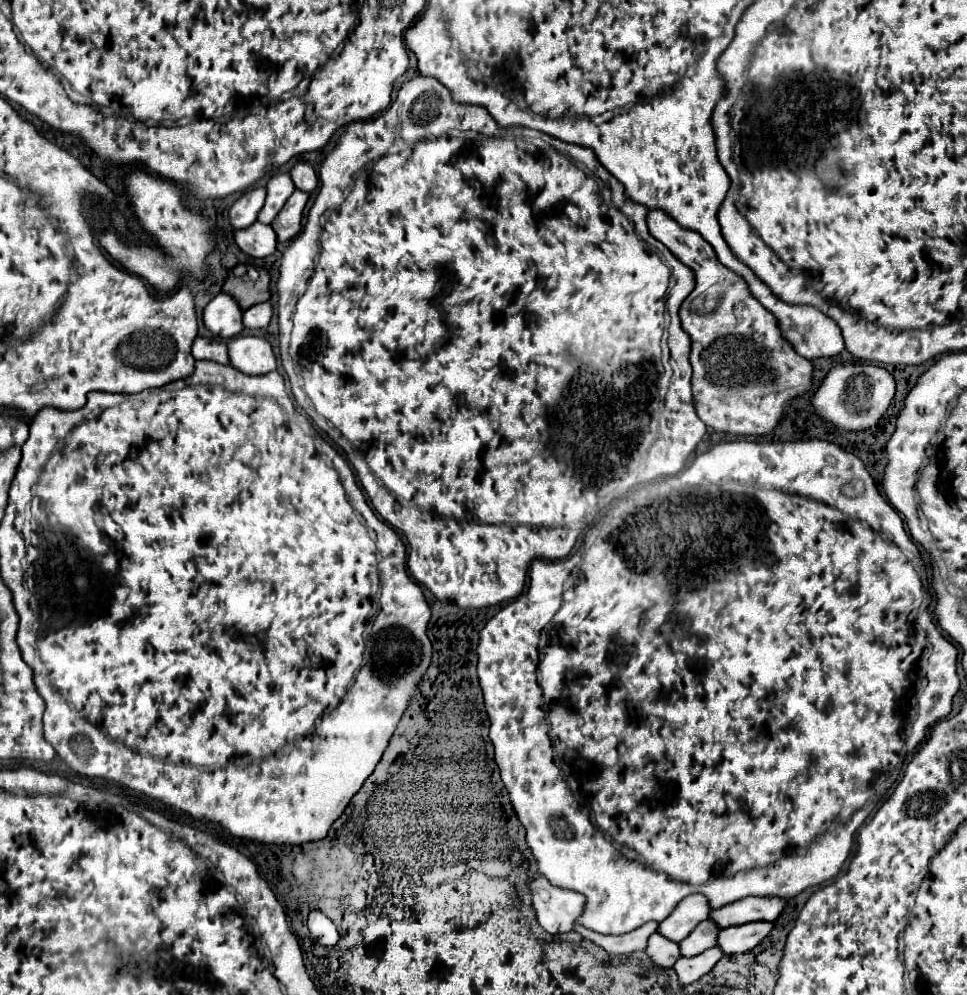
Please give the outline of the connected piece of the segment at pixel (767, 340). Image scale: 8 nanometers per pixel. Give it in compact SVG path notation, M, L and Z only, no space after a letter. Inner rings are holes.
M650 210L646 222L650 234L692 268L696 278L694 290L680 306L682 328L692 340L690 364L694 370L692 396L696 414L718 432L738 436L766 436L774 432L784 418L786 406L812 388L812 362L796 354L794 346L784 340L774 314L752 298L738 274L716 260L712 246L700 234L682 228L664 210Z

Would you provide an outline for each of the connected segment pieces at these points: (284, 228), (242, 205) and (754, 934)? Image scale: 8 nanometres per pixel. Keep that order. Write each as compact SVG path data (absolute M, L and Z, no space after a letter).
M294 190L294 194L288 198L280 214L274 218L272 228L278 236L278 242L288 242L300 232L300 222L306 202L308 202L308 194L302 190Z
M254 188L248 190L242 198L238 198L234 202L234 206L230 208L230 224L234 228L246 228L252 222L256 222L262 206L264 206L264 198L266 198L266 188Z
M752 922L752 924L722 928L718 946L726 954L742 954L756 948L772 932L772 928L774 922Z

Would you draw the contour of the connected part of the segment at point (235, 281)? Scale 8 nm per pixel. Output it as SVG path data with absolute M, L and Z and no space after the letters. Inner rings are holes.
M248 266L246 274L240 278L230 274L222 290L230 294L242 310L248 310L254 304L270 300L270 276L264 268Z

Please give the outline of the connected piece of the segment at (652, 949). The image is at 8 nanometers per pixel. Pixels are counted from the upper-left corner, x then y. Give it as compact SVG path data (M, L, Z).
M652 934L652 938L648 940L648 948L646 952L652 956L652 960L662 966L662 968L672 968L676 964L676 960L682 956L680 954L680 944L678 942L670 942L668 938L664 938L662 934Z

